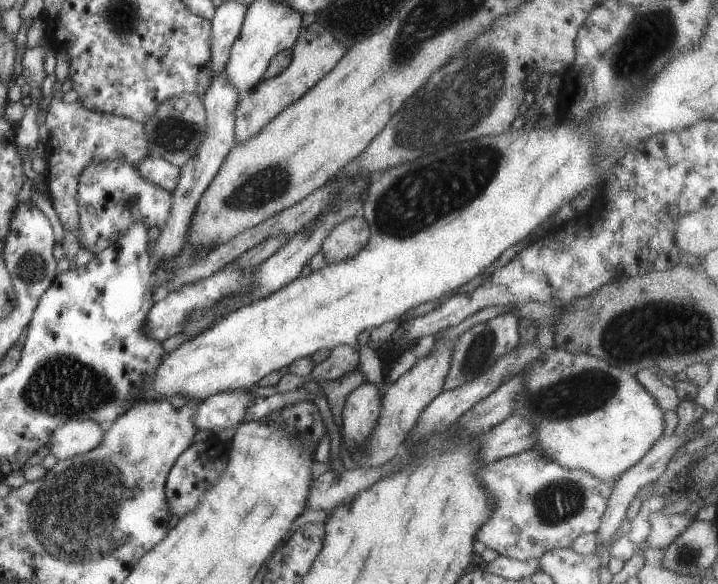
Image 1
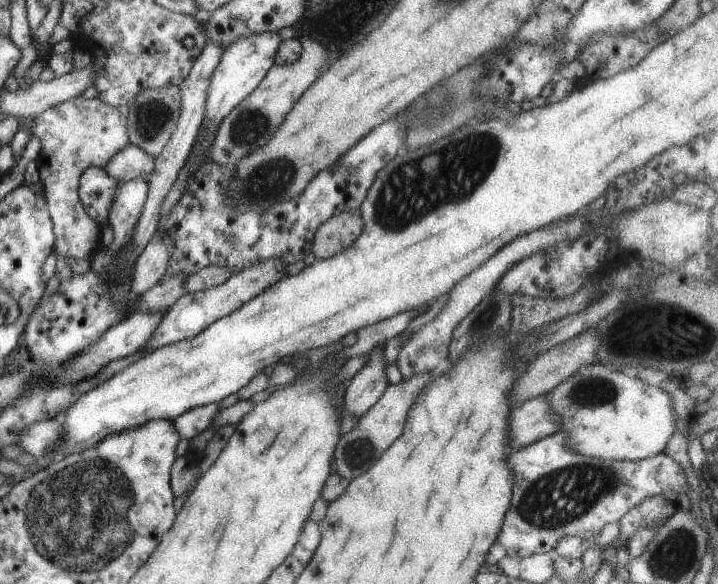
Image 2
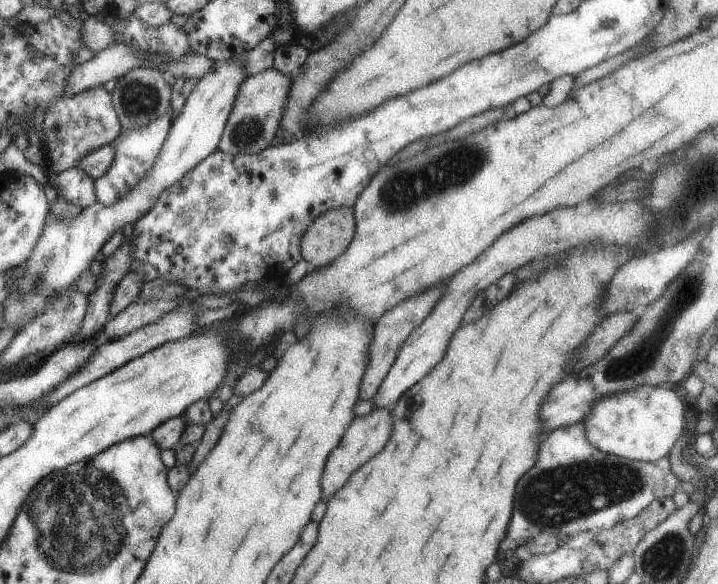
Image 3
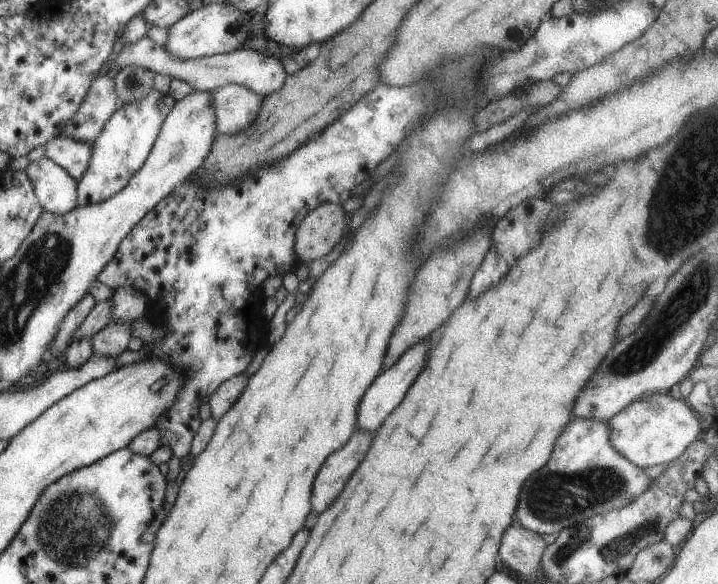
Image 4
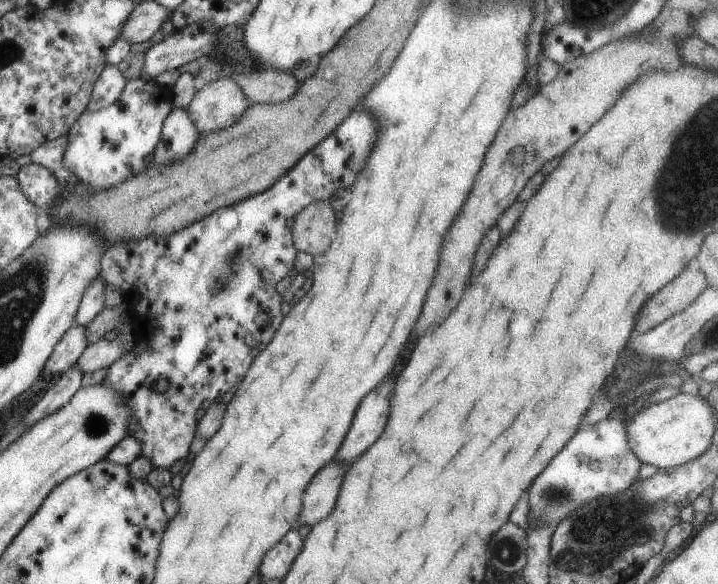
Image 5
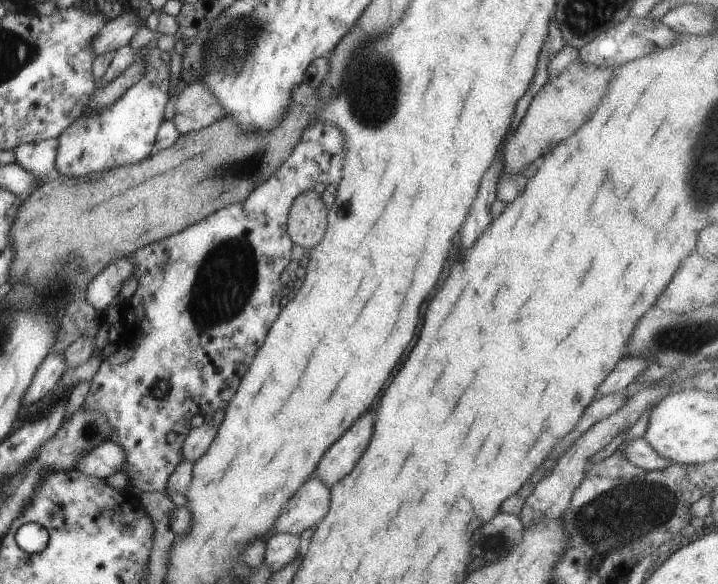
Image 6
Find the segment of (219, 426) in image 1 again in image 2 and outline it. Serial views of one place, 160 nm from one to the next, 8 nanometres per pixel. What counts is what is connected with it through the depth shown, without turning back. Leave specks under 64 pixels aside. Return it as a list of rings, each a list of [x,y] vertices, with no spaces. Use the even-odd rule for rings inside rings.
[[[210,403],[191,408],[171,421],[171,426],[175,428],[175,432],[177,432],[177,436],[181,440],[186,439],[189,441],[191,438],[197,436],[197,434],[203,432],[203,430],[208,429],[209,424],[211,424],[211,418],[219,410],[222,410],[219,403]]]

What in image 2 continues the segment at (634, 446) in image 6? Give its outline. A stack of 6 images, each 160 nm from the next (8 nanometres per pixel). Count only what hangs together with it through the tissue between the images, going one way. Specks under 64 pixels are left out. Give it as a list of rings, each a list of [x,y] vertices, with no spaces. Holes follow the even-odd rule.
[[[563,430],[513,452],[507,458],[507,466],[513,472],[513,488],[511,488],[513,502],[510,502],[505,518],[501,522],[497,542],[505,549],[508,556],[552,554],[551,548],[559,538],[579,536],[585,539],[595,536],[606,524],[618,522],[633,506],[637,506],[645,498],[664,496],[669,491],[681,496],[691,491],[681,466],[666,454],[657,453],[647,459],[633,462],[582,456],[567,448],[567,434]]]

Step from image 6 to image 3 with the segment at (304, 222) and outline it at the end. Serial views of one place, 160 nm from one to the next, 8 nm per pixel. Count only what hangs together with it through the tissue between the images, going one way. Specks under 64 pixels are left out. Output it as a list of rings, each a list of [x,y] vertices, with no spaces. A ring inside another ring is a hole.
[[[351,208],[325,210],[303,232],[299,240],[301,258],[313,269],[331,264],[351,242],[355,228]]]

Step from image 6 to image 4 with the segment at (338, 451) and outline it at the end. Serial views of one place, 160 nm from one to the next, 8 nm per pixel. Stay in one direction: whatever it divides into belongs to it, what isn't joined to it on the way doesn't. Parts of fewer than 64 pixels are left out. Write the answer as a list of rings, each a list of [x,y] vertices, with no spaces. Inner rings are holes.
[[[421,340],[419,344],[413,344],[413,348],[409,348],[407,352],[403,352],[401,358],[399,358],[391,368],[387,368],[385,372],[381,372],[381,374],[373,380],[373,384],[365,390],[365,394],[363,394],[363,398],[361,398],[361,402],[359,402],[359,408],[357,408],[357,410],[359,410],[359,412],[357,412],[357,428],[367,430],[367,432],[379,428],[379,424],[381,424],[381,422],[385,420],[385,416],[401,402],[401,398],[403,398],[403,394],[407,392],[409,384],[413,384],[415,376],[417,376],[417,374],[421,372],[421,368],[425,366],[427,350],[429,350],[427,340]]]

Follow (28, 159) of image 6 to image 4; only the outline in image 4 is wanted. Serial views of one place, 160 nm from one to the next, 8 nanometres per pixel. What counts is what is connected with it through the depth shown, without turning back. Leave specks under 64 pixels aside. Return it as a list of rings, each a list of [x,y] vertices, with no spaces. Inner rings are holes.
[[[63,135],[49,139],[45,144],[44,157],[51,159],[69,173],[76,181],[88,167],[92,146],[80,140],[73,140]]]

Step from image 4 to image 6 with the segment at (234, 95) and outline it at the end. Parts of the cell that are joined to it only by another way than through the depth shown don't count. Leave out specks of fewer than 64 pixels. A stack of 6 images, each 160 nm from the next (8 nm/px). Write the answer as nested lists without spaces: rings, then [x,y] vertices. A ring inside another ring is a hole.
[[[195,81],[177,96],[171,120],[180,133],[188,133],[213,124],[223,114],[223,107],[206,84]]]

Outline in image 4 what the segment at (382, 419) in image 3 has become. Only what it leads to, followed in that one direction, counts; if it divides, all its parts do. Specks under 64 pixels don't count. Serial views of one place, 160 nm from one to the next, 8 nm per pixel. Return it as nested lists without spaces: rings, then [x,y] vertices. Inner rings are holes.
[[[355,430],[351,438],[337,452],[325,458],[311,488],[311,506],[317,514],[323,512],[337,498],[347,478],[357,468],[363,454],[367,452],[373,436],[375,432]]]

